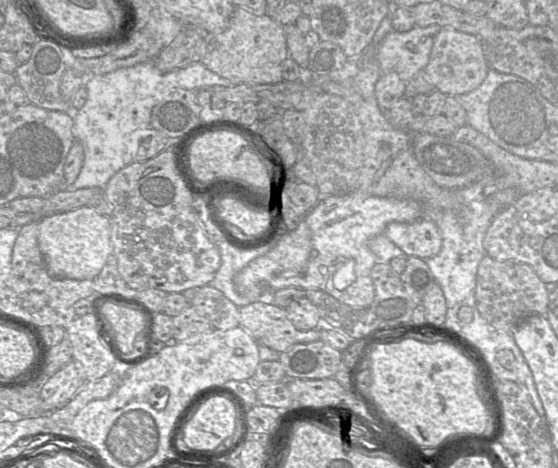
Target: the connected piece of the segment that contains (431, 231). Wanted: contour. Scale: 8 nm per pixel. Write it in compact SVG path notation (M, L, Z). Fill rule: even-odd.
M422 219L413 223L390 223L384 235L405 255L421 259L436 256L442 247L442 238L437 225Z

